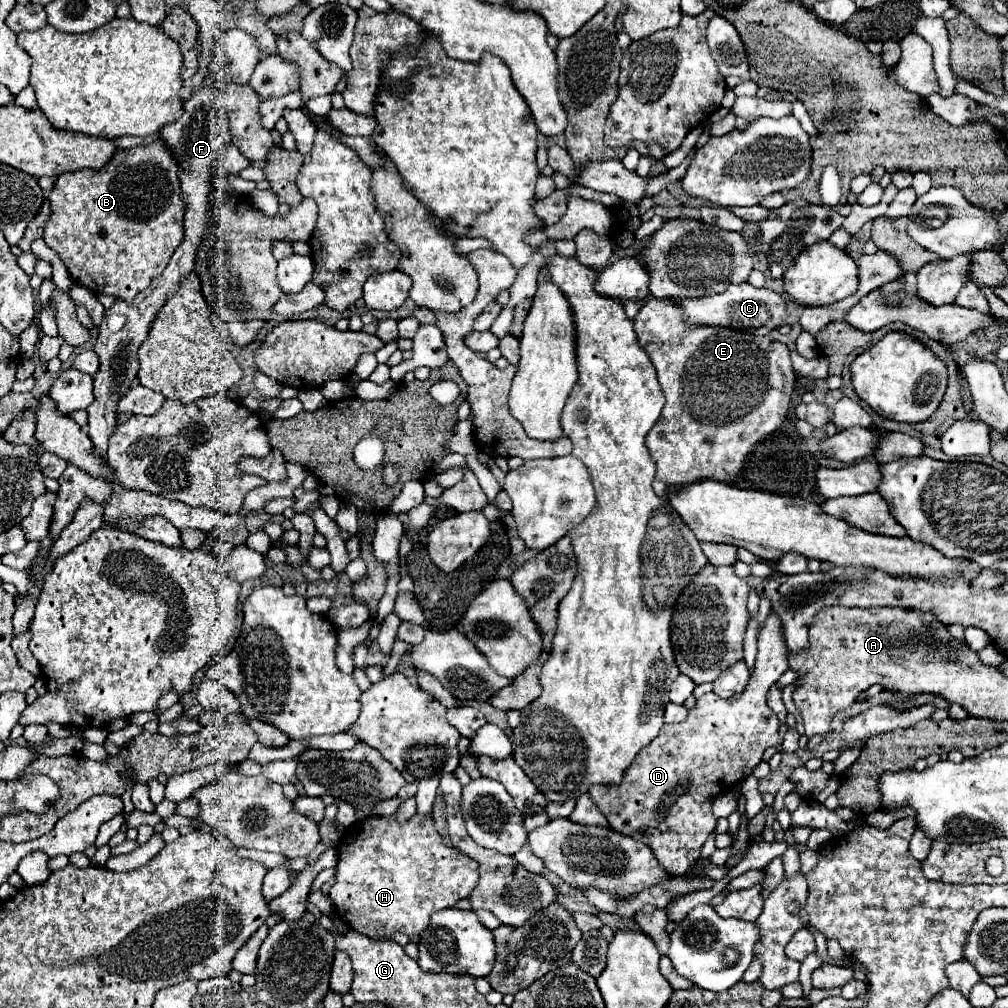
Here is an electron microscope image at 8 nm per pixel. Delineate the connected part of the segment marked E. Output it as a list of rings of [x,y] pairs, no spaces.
[[[652,296],[644,300],[640,314],[636,314],[634,332],[640,346],[650,356],[666,396],[660,420],[646,436],[646,446],[656,464],[656,480],[664,482],[668,488],[688,486],[706,478],[732,482],[732,478],[742,474],[754,446],[778,430],[786,420],[794,390],[794,370],[788,346],[770,336],[752,336],[722,326],[692,328],[684,322],[684,312],[676,306],[676,300]]]

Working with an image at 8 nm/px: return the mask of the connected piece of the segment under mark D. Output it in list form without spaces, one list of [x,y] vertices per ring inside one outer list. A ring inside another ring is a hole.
[[[768,614],[758,636],[758,654],[754,674],[746,688],[736,694],[736,698],[720,698],[716,694],[704,694],[698,698],[696,706],[688,712],[684,722],[664,724],[660,734],[636,756],[636,760],[624,772],[624,780],[616,786],[590,786],[588,796],[596,802],[602,814],[606,814],[610,828],[630,834],[636,840],[646,842],[658,862],[670,872],[682,876],[694,860],[698,860],[700,850],[708,834],[716,828],[716,816],[712,814],[712,802],[722,792],[734,788],[742,778],[752,774],[752,768],[762,760],[766,748],[778,744],[780,720],[776,712],[766,704],[766,694],[770,686],[788,670],[788,646],[784,646],[784,634],[780,634],[780,618]]]

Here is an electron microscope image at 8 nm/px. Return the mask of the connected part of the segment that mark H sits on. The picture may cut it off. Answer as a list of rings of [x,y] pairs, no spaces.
[[[414,814],[412,818],[400,822],[392,816],[370,816],[366,820],[354,822],[342,834],[338,846],[336,882],[330,888],[330,898],[334,902],[336,914],[356,932],[372,940],[392,940],[392,934],[402,932],[406,936],[416,936],[426,930],[430,916],[438,910],[454,906],[458,900],[468,898],[476,888],[478,866],[466,854],[456,852],[454,846],[446,846],[438,834],[432,816],[424,818]]]

